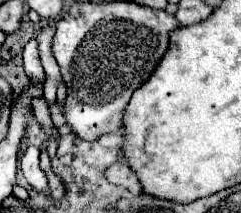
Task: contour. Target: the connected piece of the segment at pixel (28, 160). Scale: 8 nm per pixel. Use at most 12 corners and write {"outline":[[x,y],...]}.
{"outline":[[29,145],[21,171],[29,185],[47,193],[47,175],[39,167],[39,147]]}

